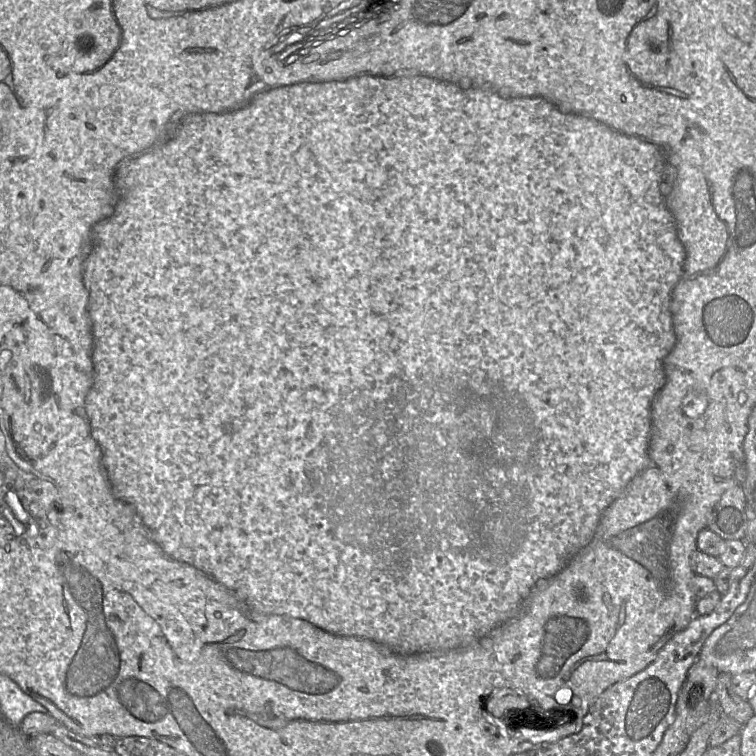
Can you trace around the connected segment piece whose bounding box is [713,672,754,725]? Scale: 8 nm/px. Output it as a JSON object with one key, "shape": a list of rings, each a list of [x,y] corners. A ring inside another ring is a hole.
{"shape":[[[719,673],[713,696],[723,716],[744,725],[754,713],[748,701],[734,693],[731,687],[732,676],[729,673]]]}

